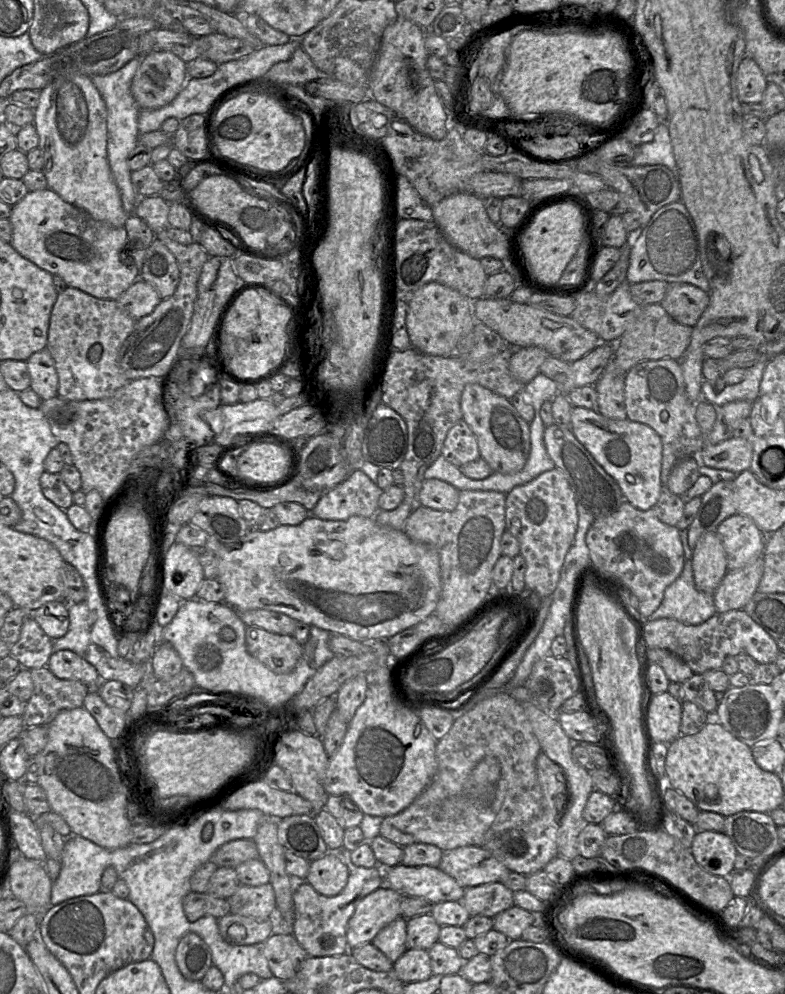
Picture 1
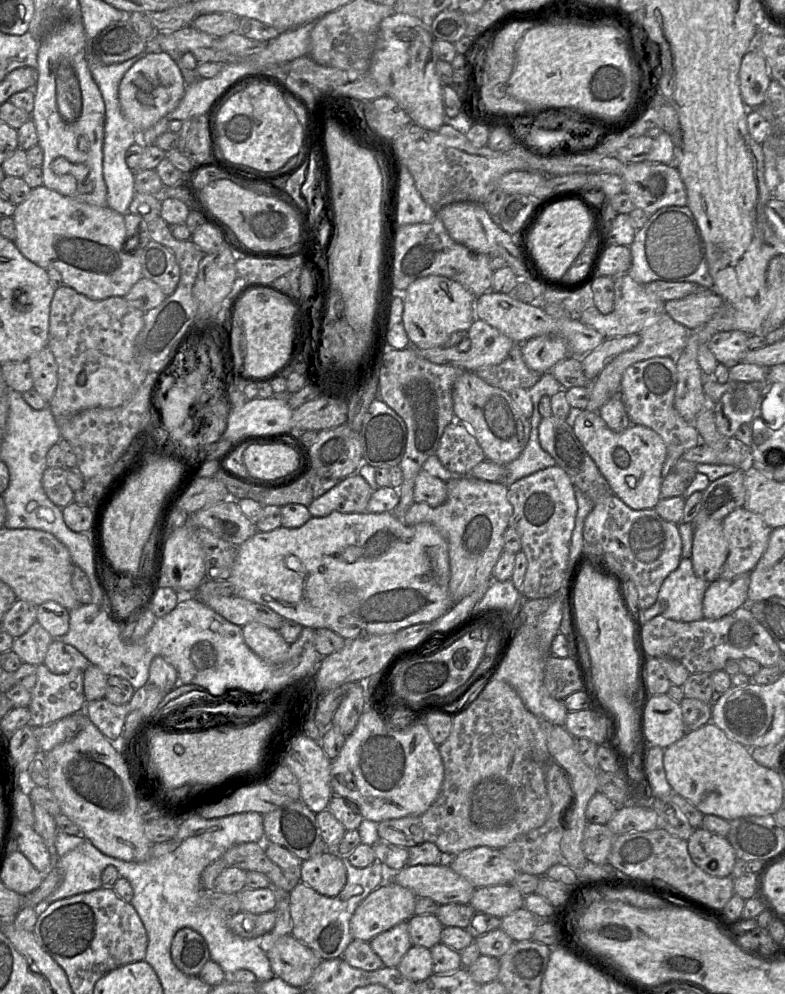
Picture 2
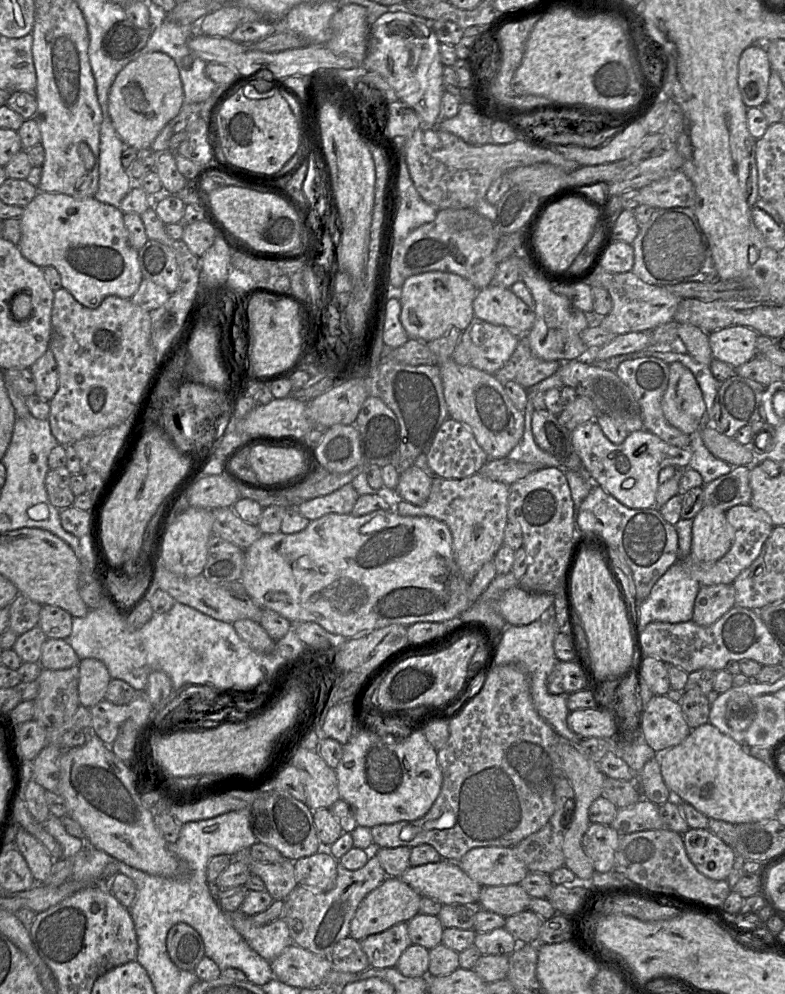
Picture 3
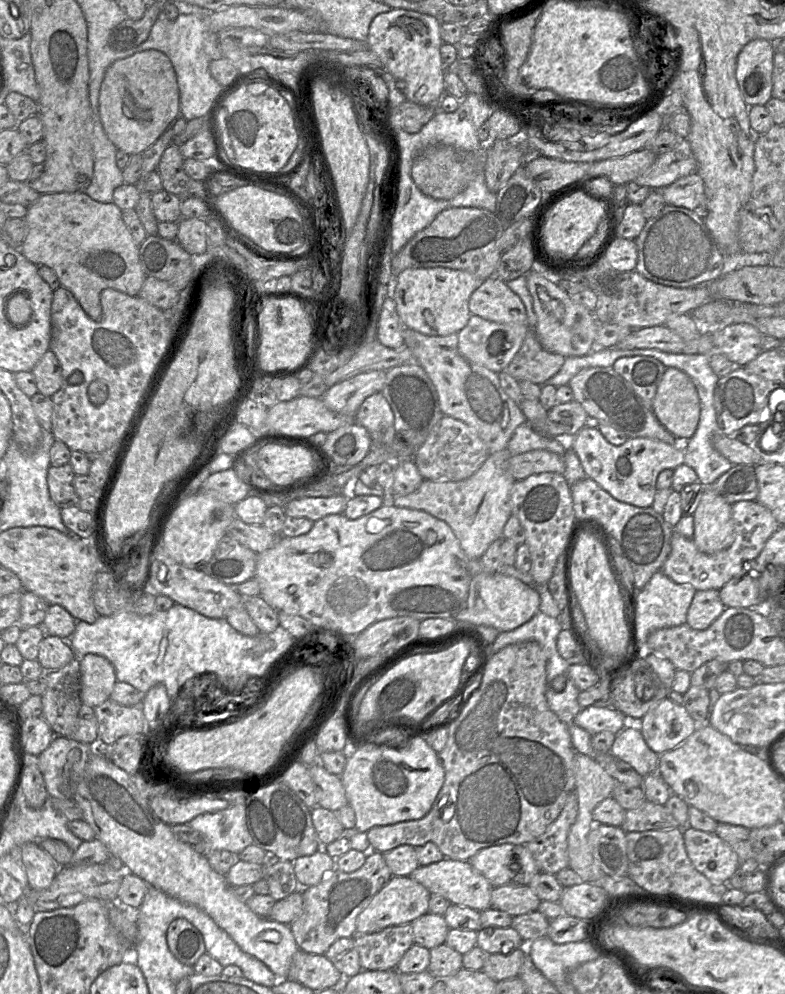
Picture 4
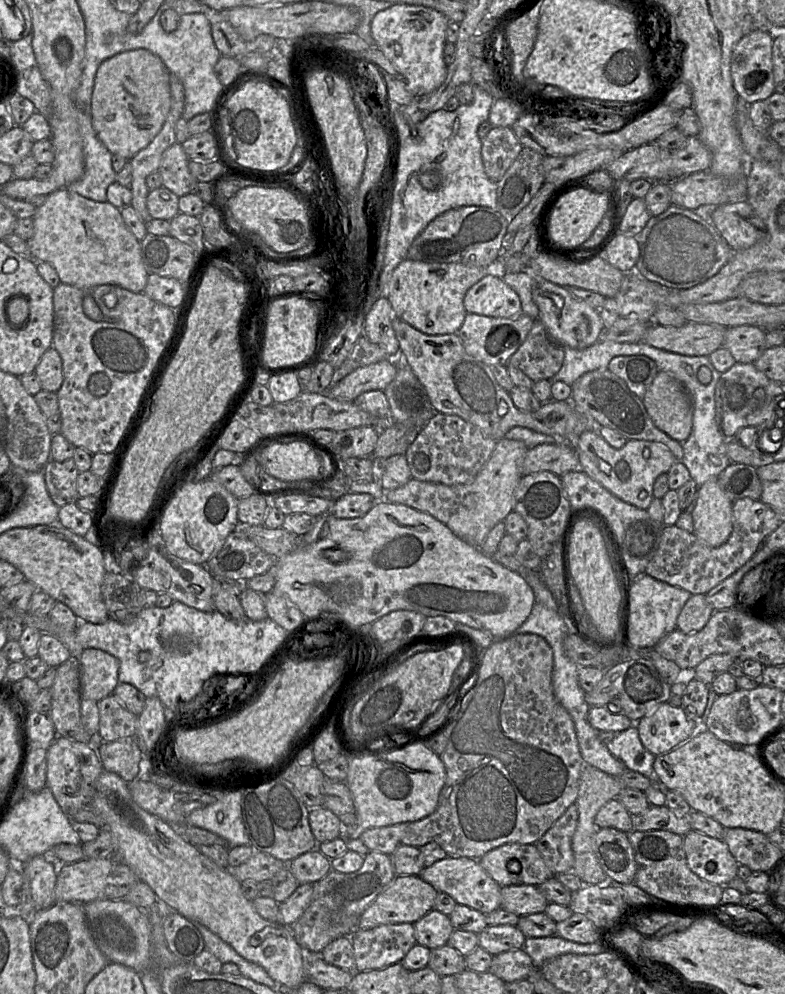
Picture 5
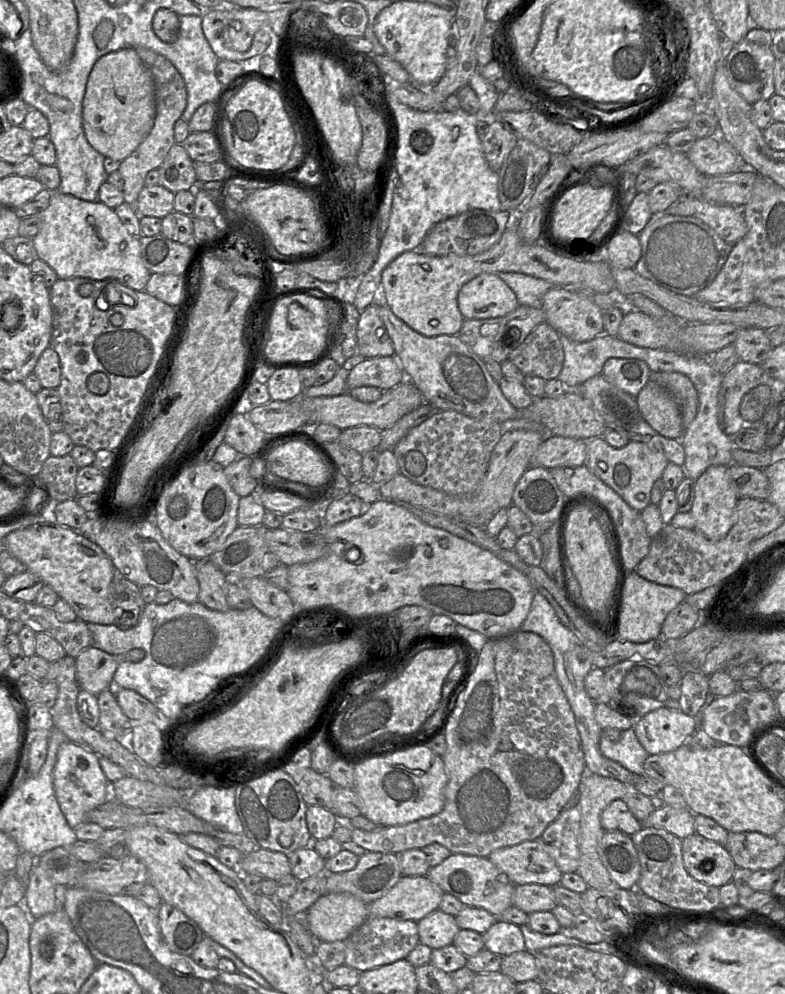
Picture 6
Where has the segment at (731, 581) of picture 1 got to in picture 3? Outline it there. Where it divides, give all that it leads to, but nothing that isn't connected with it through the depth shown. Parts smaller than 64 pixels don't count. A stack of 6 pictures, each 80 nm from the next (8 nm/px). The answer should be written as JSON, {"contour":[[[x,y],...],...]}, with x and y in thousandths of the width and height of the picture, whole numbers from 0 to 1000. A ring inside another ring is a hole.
{"contour":[[[932,588],[893,590],[885,602],[882,625],[903,630],[936,610],[936,593]]]}

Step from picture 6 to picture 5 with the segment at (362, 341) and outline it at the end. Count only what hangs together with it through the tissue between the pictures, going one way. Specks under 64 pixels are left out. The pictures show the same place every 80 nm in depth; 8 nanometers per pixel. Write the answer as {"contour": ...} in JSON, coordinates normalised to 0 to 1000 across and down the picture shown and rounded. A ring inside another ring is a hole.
{"contour":[[[492,299],[483,300],[464,319],[464,336],[476,346],[489,351],[496,359],[508,358],[510,349],[499,323],[503,314]]]}

